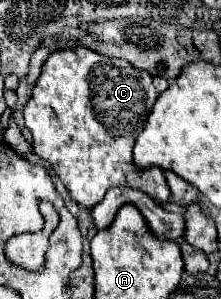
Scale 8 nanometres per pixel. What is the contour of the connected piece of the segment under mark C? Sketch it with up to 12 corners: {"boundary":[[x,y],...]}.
{"boundary":[[56,50],[24,106],[34,152],[80,208],[114,186],[170,200],[134,140],[152,76]]}

